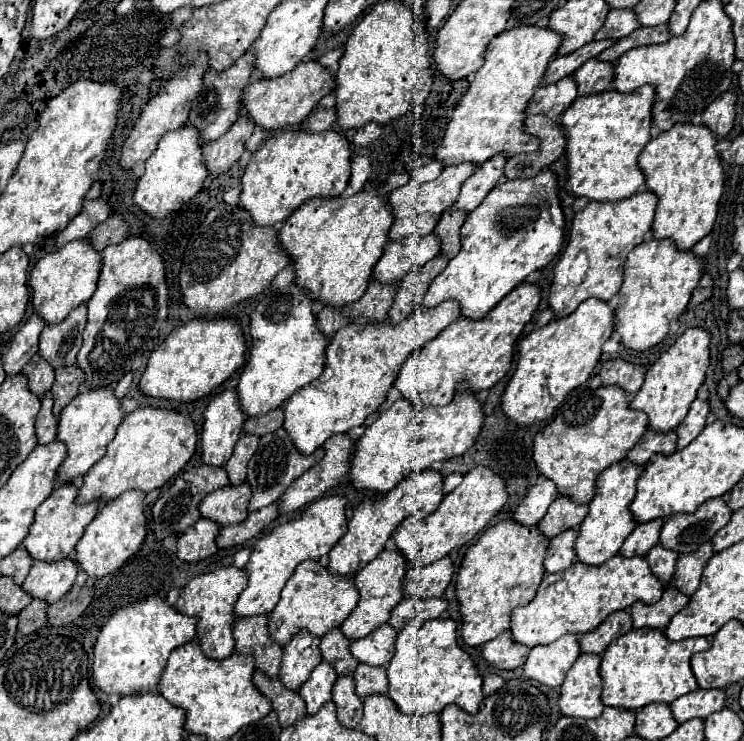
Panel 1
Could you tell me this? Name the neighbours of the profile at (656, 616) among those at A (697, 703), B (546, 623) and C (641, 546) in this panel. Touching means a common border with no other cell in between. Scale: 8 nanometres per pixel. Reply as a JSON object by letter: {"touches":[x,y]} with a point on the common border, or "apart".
{"A":"apart","B":{"touches":[648,603]},"C":"apart"}

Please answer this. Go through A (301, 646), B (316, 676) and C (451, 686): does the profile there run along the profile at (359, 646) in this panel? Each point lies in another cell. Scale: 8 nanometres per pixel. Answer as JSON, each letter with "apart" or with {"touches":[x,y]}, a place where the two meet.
{"A":"apart","B":"apart","C":{"touches":[394,649]}}

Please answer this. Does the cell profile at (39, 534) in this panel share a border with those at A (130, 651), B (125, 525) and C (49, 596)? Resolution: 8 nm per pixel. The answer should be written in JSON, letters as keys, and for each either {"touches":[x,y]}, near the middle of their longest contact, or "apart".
{"A":"apart","B":{"touches":[85,529]},"C":{"touches":[52,560]}}

